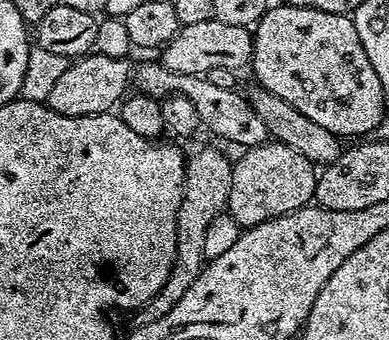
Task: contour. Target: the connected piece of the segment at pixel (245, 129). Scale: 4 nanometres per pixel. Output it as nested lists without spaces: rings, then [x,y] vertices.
[[[158,60],[147,61],[144,65],[136,64],[133,69],[133,85],[146,97],[162,99],[178,95],[189,99],[197,111],[200,126],[223,141],[232,141],[235,145],[250,147],[262,145],[268,140],[265,123],[261,123],[257,111],[253,111],[250,100],[244,94],[242,97],[238,88],[217,87],[214,83],[209,83],[205,75],[181,75],[177,71],[169,71]]]

